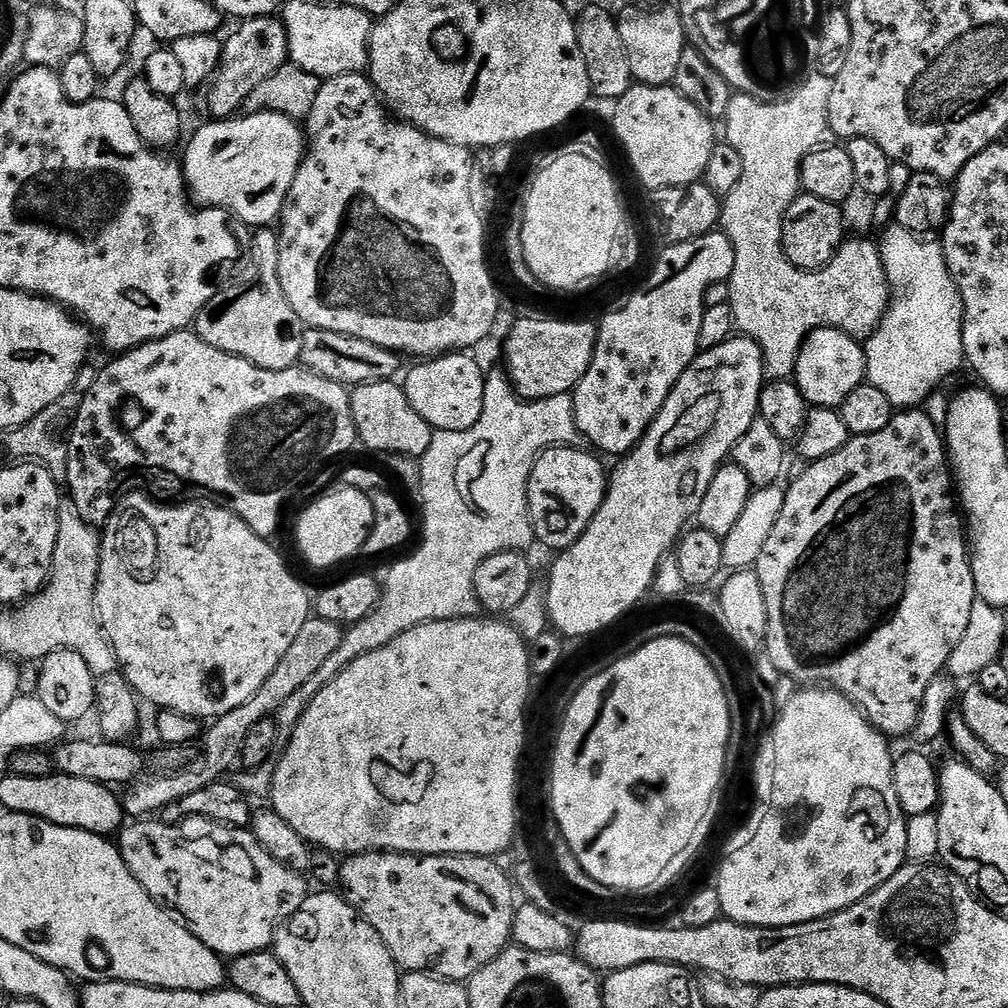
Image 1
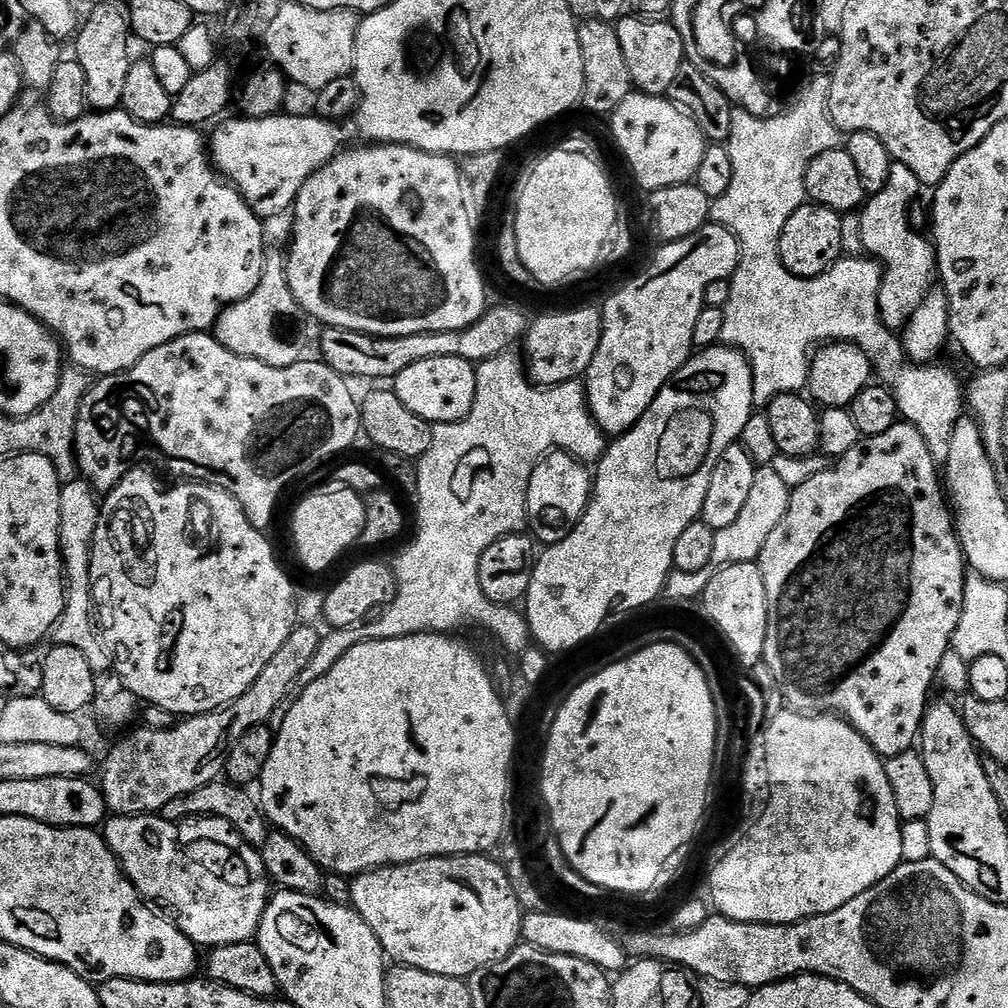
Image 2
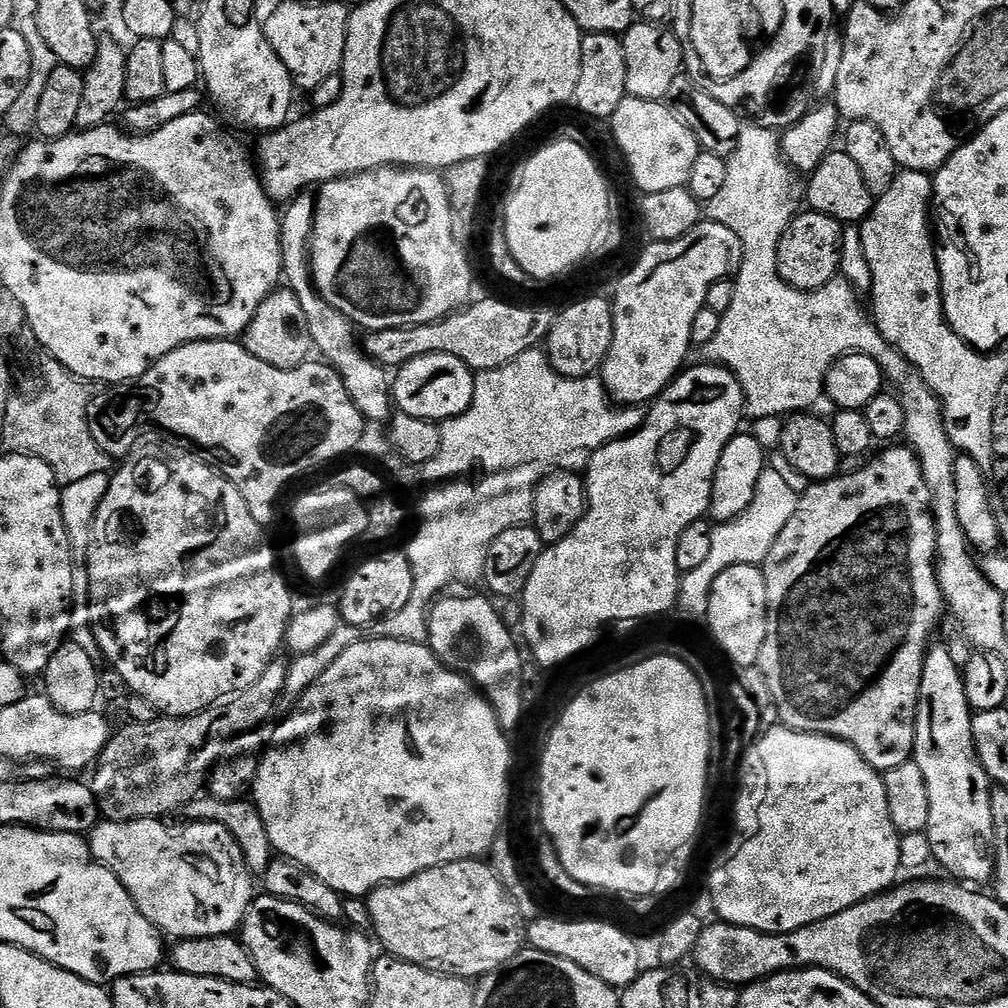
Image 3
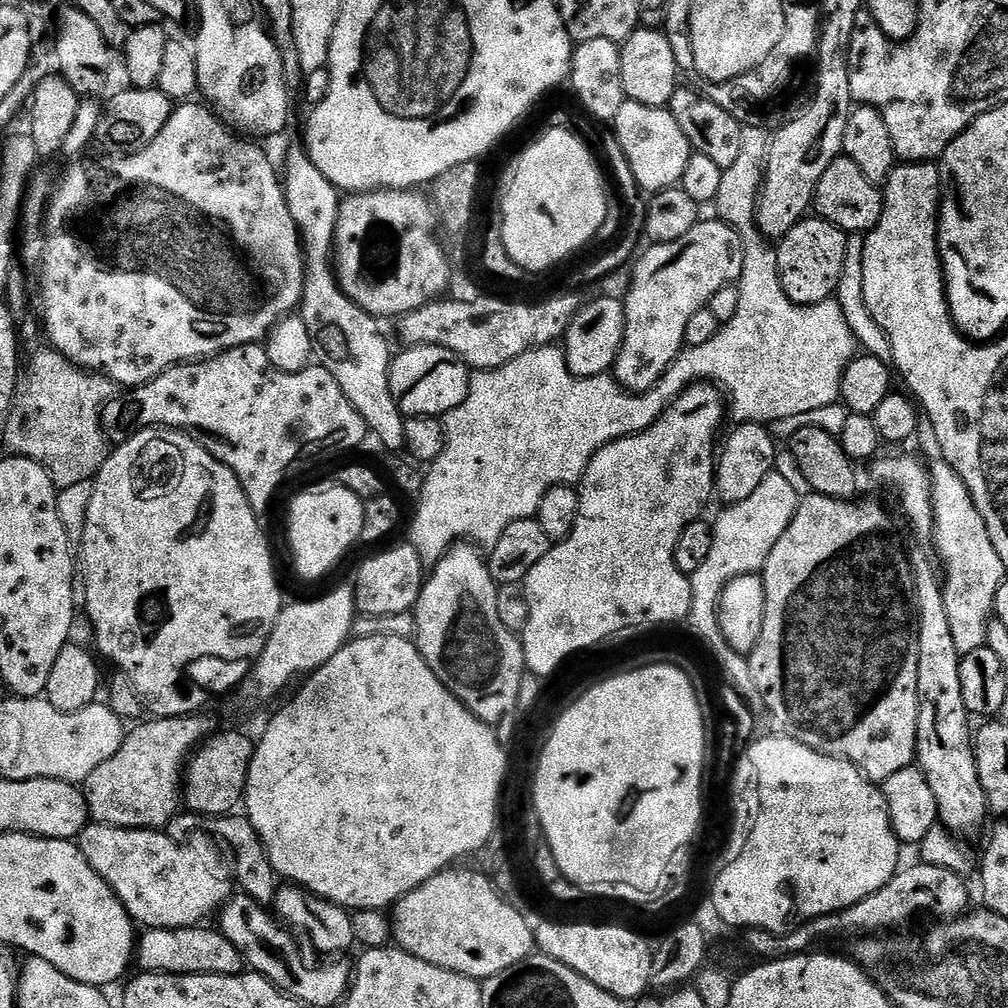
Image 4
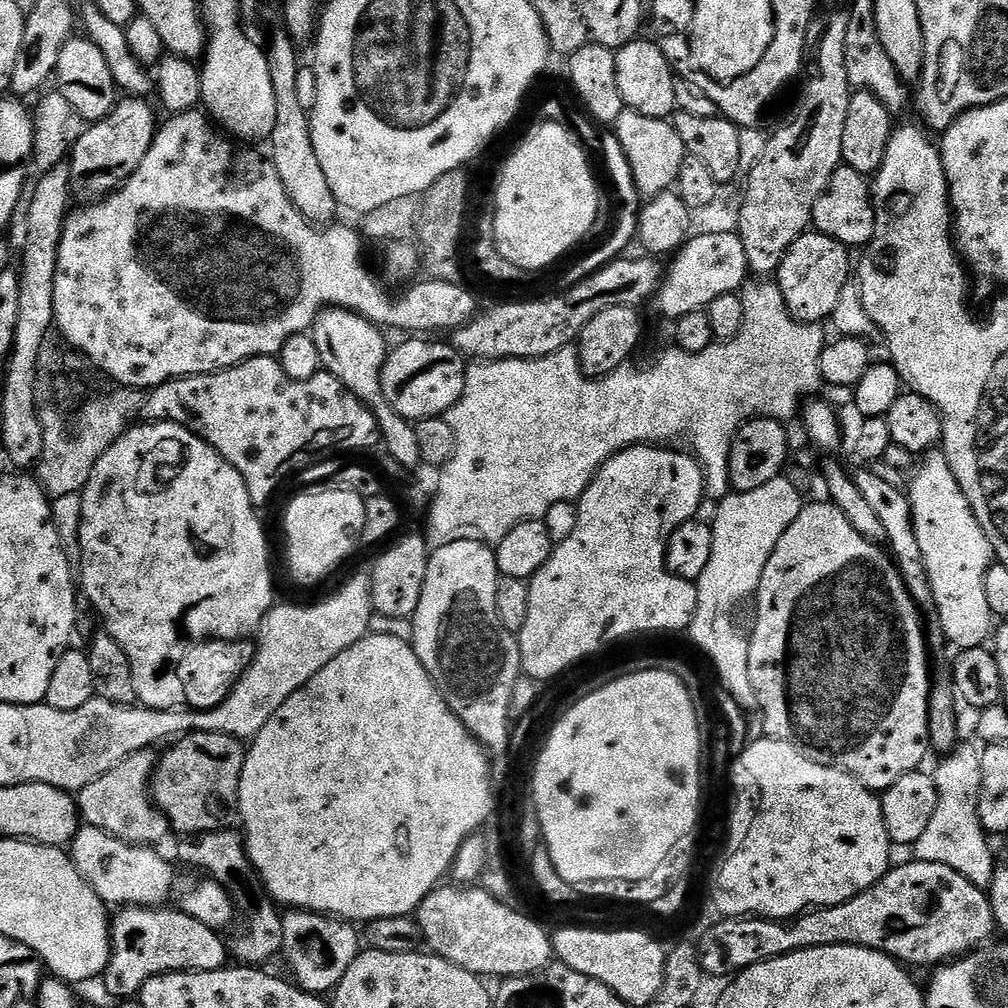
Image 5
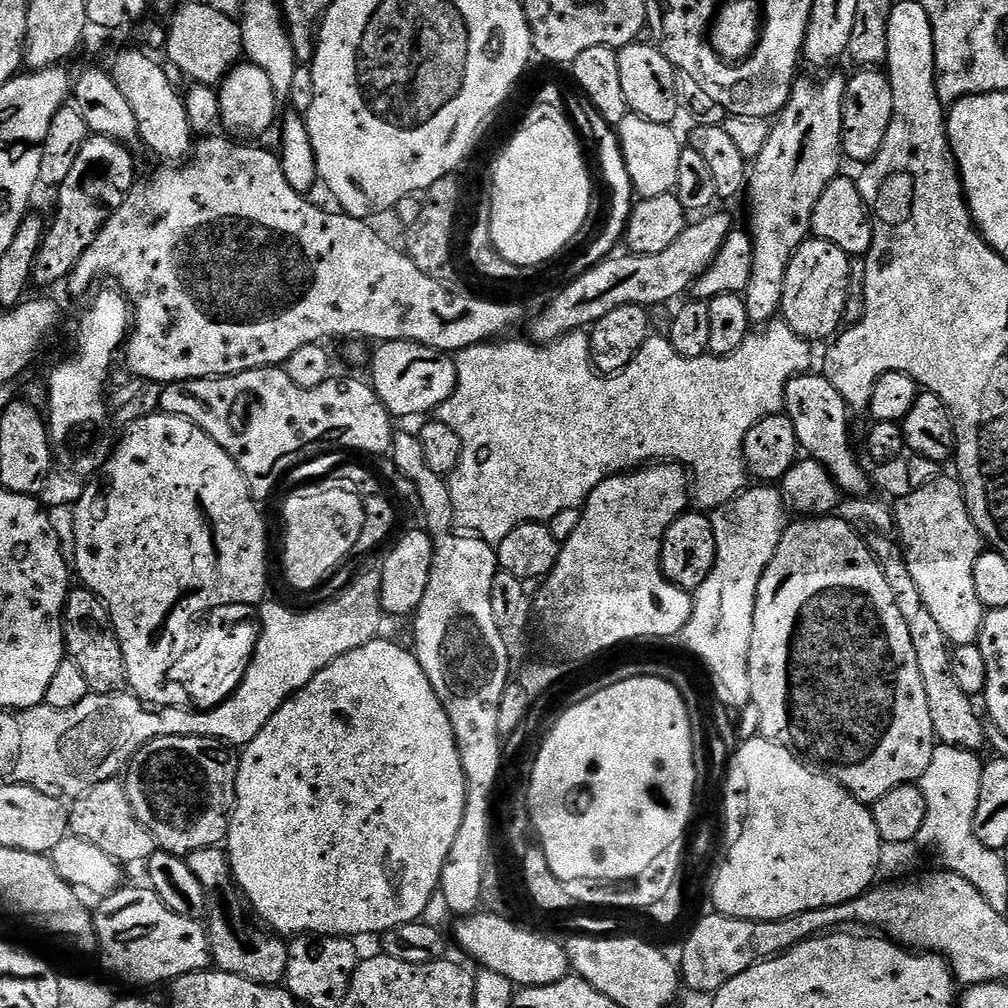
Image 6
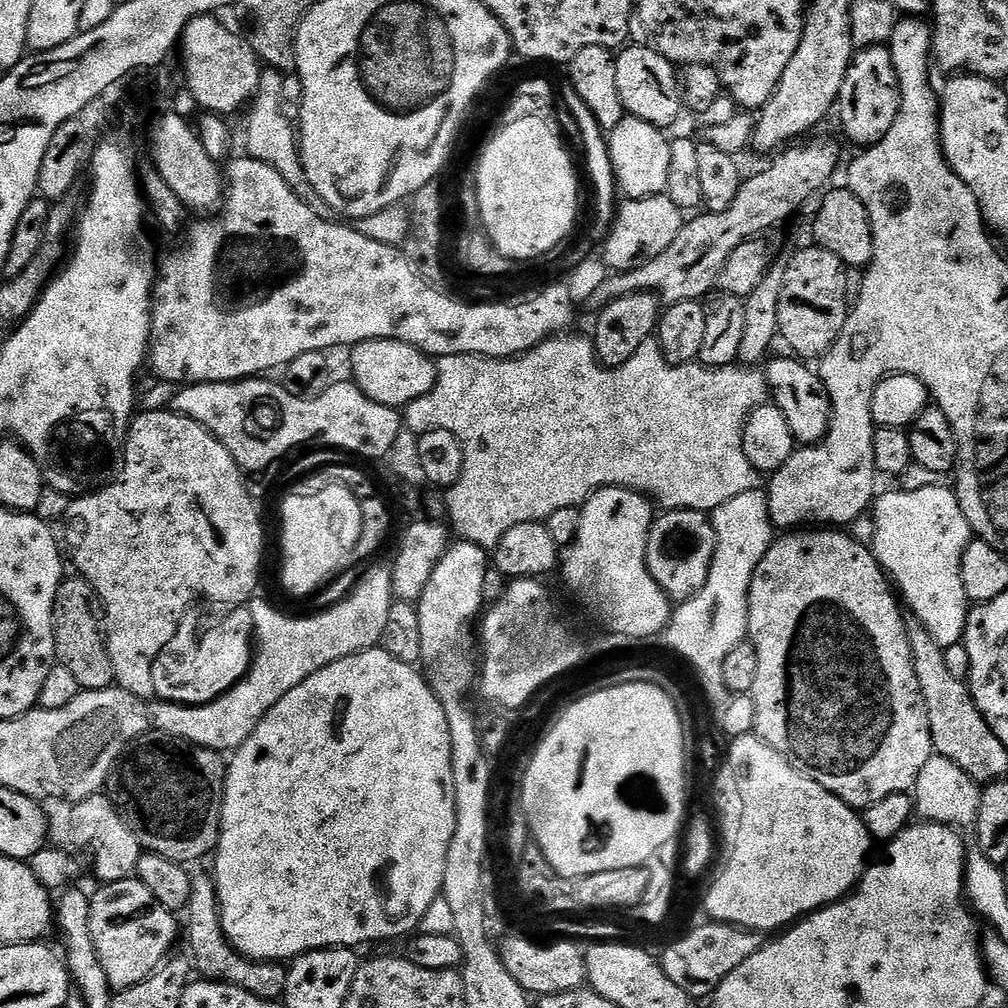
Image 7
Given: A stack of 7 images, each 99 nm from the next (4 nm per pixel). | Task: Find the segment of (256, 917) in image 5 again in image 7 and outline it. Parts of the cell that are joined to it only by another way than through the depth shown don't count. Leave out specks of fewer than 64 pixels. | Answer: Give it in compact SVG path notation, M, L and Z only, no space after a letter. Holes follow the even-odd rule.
M211 875L196 876L192 881L192 894L188 899L186 917L188 916L188 944L192 947L190 953L194 961L194 968L197 973L205 980L217 980L219 984L233 984L250 994L254 994L263 1000L279 1001L286 990L286 978L288 968L280 962L261 962L259 960L247 960L232 947L228 935L224 933L224 927L220 921L220 899L216 893L216 881Z

